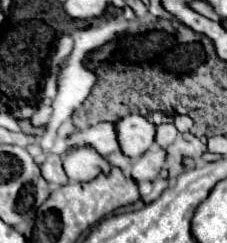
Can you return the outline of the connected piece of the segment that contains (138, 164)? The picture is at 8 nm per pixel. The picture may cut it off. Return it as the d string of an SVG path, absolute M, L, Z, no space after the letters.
M150 147L148 153L140 155L132 163L132 179L136 179L138 183L156 179L164 161L166 161L166 151L162 147Z

